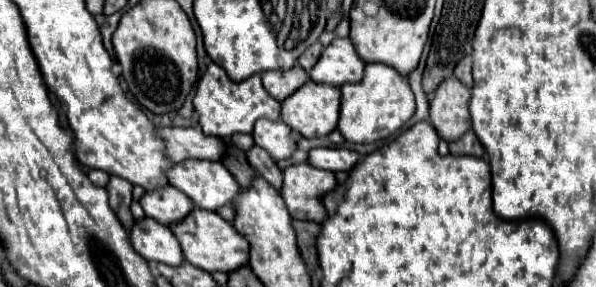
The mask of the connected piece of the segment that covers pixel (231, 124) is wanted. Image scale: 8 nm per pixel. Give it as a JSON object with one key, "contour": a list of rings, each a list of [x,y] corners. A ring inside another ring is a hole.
{"contour":[[[213,62],[209,64],[207,72],[203,74],[203,78],[197,84],[193,106],[195,106],[195,112],[199,114],[199,126],[201,126],[203,134],[221,136],[221,138],[231,138],[233,134],[251,134],[253,124],[259,118],[267,118],[267,120],[275,122],[275,120],[279,120],[279,110],[281,110],[279,100],[273,98],[263,88],[259,74],[255,74],[247,80],[241,80],[241,82],[233,82],[227,76],[227,72]]]}

